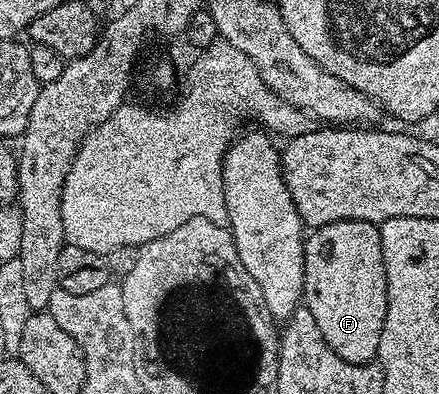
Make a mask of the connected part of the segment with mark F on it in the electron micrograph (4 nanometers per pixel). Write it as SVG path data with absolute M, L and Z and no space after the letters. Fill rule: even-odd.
M345 220L314 227L303 243L303 301L302 305L313 312L321 336L341 360L362 366L374 363L379 357L381 328L385 328L387 311L387 277L385 260L381 252L379 226L373 222Z

